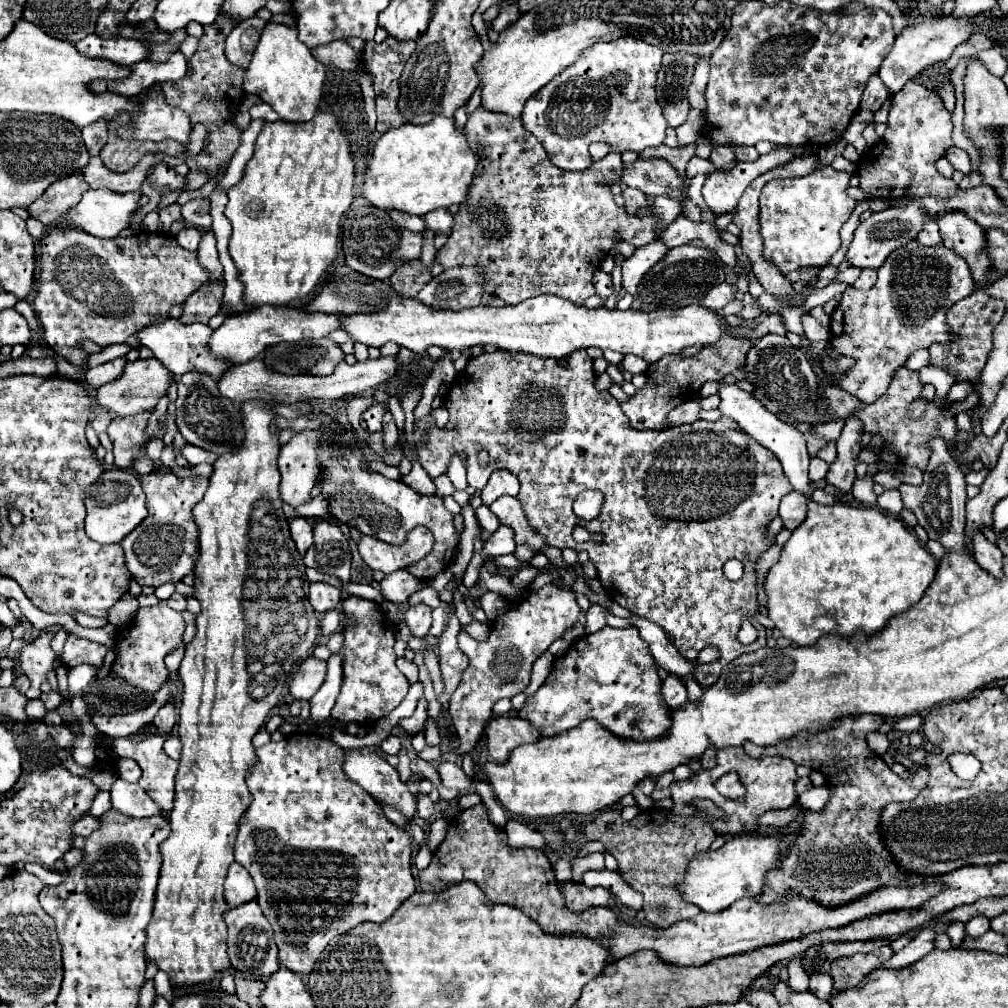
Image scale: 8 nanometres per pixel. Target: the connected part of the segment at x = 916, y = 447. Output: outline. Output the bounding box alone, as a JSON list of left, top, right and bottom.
[823,366,957,470]

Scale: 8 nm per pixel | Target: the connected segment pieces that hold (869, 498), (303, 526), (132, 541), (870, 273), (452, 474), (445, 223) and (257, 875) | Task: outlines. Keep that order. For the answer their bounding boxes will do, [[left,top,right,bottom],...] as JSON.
[[853,476,877,508],[289,518,313,554],[121,472,207,586],[853,268,877,290],[447,454,467,490],[425,210,453,234],[235,732,415,974]]

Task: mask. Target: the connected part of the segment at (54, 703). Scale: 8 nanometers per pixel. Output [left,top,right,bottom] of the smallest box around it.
[39,690,61,710]

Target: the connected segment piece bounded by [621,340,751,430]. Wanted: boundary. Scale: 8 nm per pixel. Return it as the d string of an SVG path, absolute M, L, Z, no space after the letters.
M727 340L727 344L715 344L715 348L703 348L695 356L663 356L655 364L651 364L645 372L645 386L637 390L629 400L621 402L621 410L629 418L631 428L635 430L667 430L671 424L667 422L667 416L673 408L679 404L699 396L699 390L705 382L709 380L721 380L725 376L735 376L741 380L745 376L745 354L749 352L751 344L741 342L741 340Z

